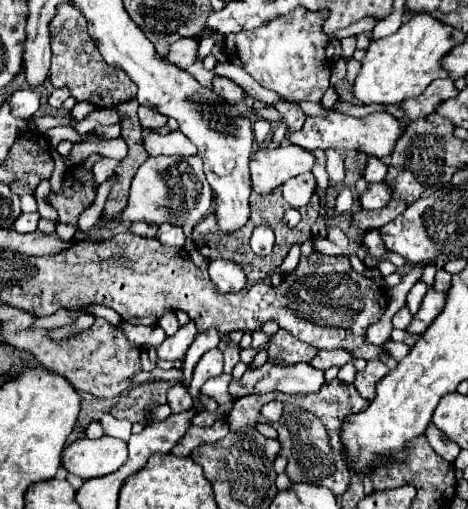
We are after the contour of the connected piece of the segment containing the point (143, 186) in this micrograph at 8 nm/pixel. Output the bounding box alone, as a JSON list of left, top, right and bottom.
[122,156,212,236]

